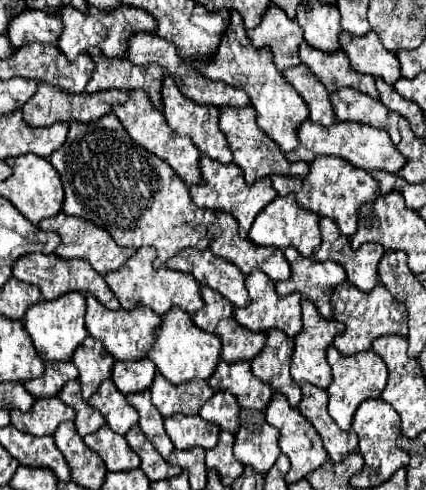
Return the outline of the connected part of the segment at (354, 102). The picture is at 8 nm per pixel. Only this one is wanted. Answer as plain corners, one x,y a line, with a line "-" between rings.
341,88
335,90
333,94
329,94
329,100
333,104
333,112
337,116
337,120
345,122
361,122
373,128
381,128
385,132
389,132
391,142
399,144
401,136
399,136
399,114
391,112
387,106
383,106
379,100
355,90
355,88

